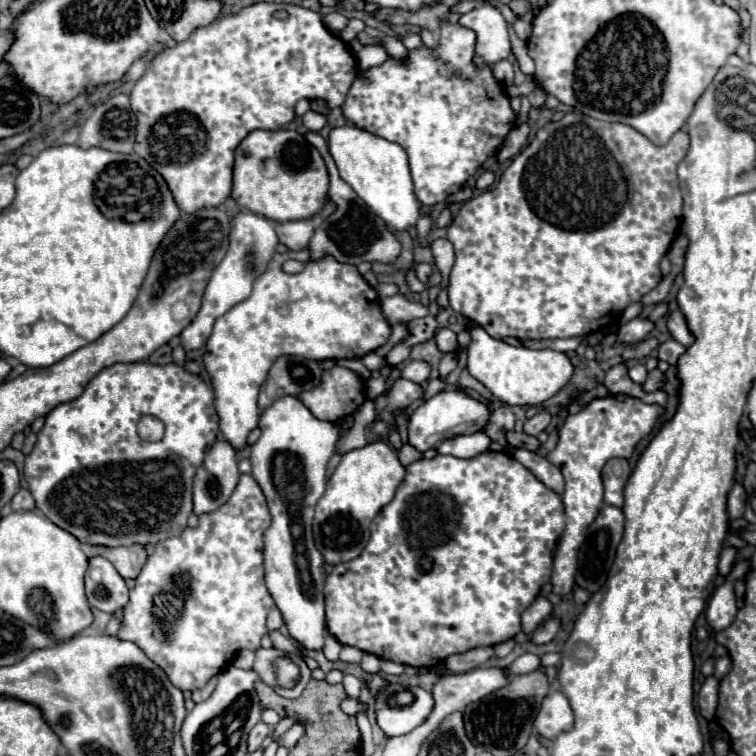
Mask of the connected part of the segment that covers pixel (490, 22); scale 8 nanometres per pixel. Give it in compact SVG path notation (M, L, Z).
M483 4L459 18L459 26L465 26L475 32L477 44L473 54L475 66L493 66L509 58L511 44L509 44L509 26L503 14L491 6Z

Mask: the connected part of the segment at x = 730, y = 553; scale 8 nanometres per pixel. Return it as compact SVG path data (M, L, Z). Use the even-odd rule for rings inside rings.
M723 548L721 552L721 558L719 558L719 574L721 576L727 576L731 566L733 566L733 560L735 560L735 548Z

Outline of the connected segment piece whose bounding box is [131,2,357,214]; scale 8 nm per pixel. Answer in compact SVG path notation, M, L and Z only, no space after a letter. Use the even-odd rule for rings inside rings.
M259 2L253 6L243 8L241 12L233 14L233 16L225 16L219 18L217 22L205 26L205 28L197 28L185 42L175 44L173 48L165 48L165 54L155 58L153 64L149 66L149 70L135 82L133 90L131 90L131 108L133 112L137 112L137 142L135 142L135 152L145 158L167 182L177 206L181 212L185 214L195 214L197 210L203 208L215 208L221 206L227 196L231 194L231 172L233 172L233 152L237 148L237 144L251 132L251 130L277 130L281 126L285 126L287 122L291 122L295 118L295 102L299 98L323 98L327 102L329 108L335 106L343 106L349 86L353 84L353 78L357 78L357 62L355 56L351 54L349 48L345 48L345 44L341 42L341 38L333 36L325 24L321 22L321 14L313 12L313 10L305 10L303 6L289 6L289 4L267 4L267 2ZM277 10L285 10L287 18L279 20L273 14Z

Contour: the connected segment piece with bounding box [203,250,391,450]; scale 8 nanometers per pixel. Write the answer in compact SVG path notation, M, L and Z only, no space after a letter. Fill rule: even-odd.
M307 250L275 254L275 258L269 264L269 270L261 278L257 278L257 282L253 284L253 294L247 300L235 304L221 318L217 318L213 326L213 334L209 336L205 346L203 362L215 390L215 406L217 406L223 440L229 442L235 450L243 450L247 446L247 436L259 422L259 408L257 408L259 386L265 382L267 372L277 356L291 354L291 356L303 356L309 360L361 358L367 352L373 352L379 346L383 346L389 334L391 334L391 326L383 318L379 296L371 286L367 290L367 282L357 272L355 266L339 264L333 258L311 262ZM291 258L305 262L305 270L299 274L285 274L281 266L285 260L291 260Z

